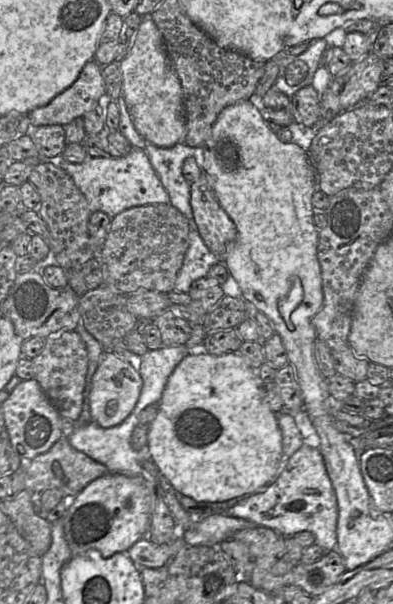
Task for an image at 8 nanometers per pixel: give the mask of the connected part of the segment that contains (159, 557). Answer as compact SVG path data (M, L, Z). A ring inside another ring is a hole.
M147 537L138 540L126 554L138 568L163 568L172 559L168 544L154 544Z

